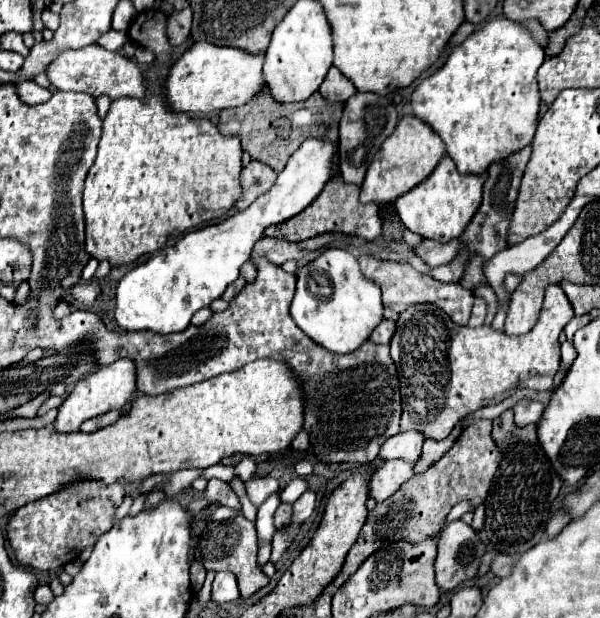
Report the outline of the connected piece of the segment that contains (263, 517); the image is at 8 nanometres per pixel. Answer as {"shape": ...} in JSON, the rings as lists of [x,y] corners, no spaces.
{"shape":[[[274,493],[274,495],[270,495],[270,497],[260,505],[260,509],[258,509],[256,529],[258,529],[258,541],[260,541],[260,543],[264,543],[264,541],[270,543],[272,537],[274,537],[274,533],[278,531],[278,529],[274,527],[274,511],[276,511],[278,503],[280,503],[280,497],[278,497],[278,493]]]}

